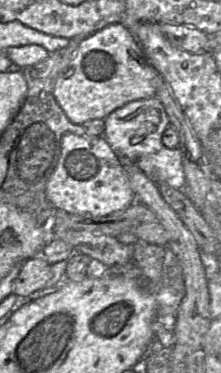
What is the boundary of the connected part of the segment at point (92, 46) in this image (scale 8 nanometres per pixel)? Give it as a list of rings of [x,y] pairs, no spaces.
[[[112,23],[78,40],[76,53],[56,79],[54,96],[73,123],[83,123],[104,119],[128,102],[155,96],[159,84],[160,75],[147,60],[137,39],[122,23]]]

